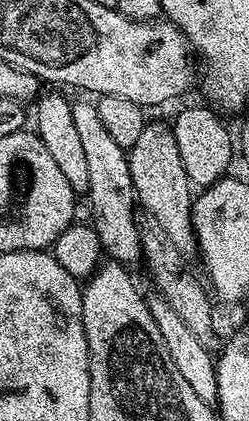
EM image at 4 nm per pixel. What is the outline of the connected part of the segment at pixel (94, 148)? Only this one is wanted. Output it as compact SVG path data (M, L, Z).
M74 100L71 111L88 164L87 199L93 211L91 221L98 240L101 241L104 254L110 260L122 263L126 267L133 267L133 264L142 260L141 227L139 221L135 219L137 200L132 175L129 173L127 154L106 132L92 100Z

